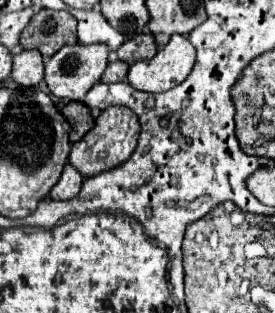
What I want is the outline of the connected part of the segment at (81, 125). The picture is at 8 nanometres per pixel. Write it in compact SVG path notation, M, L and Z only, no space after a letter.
M70 102L62 108L64 118L70 124L70 142L78 142L84 138L84 134L94 126L94 118L90 114L90 108L80 102Z

